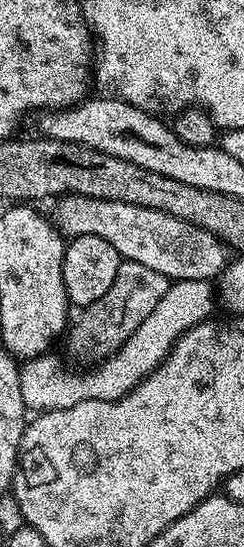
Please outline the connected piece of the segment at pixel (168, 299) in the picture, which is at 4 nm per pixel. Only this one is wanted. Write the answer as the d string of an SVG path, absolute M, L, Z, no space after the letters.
M176 280L172 282L169 290L165 290L165 298L161 298L161 302L157 302L153 314L149 314L149 318L145 318L145 322L141 322L141 326L137 326L137 330L133 330L133 334L127 336L127 341L116 352L112 352L110 356L98 361L94 365L95 372L70 372L69 369L63 368L62 362L55 357L55 354L44 354L35 356L31 360L22 361L19 377L21 378L23 405L32 413L38 414L52 412L55 408L77 406L77 402L82 400L120 400L122 396L136 388L140 380L143 380L163 363L164 358L170 354L171 348L184 332L212 319L211 311L214 310L215 304L217 308L216 296L216 289L209 280Z

